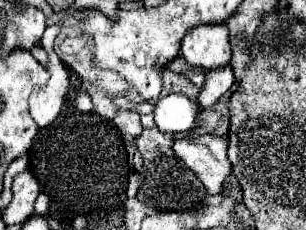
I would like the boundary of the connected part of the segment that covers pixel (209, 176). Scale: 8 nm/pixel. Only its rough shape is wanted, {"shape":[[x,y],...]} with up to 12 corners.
{"shape":[[228,137],[180,139],[174,153],[218,195],[232,175]]}

